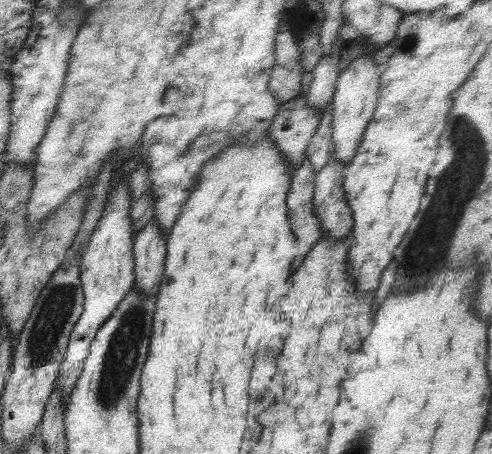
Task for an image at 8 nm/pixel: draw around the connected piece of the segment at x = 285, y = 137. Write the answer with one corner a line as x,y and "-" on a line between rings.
300,94
282,103
268,134
276,141
292,170
302,166
307,148
322,119
321,112

